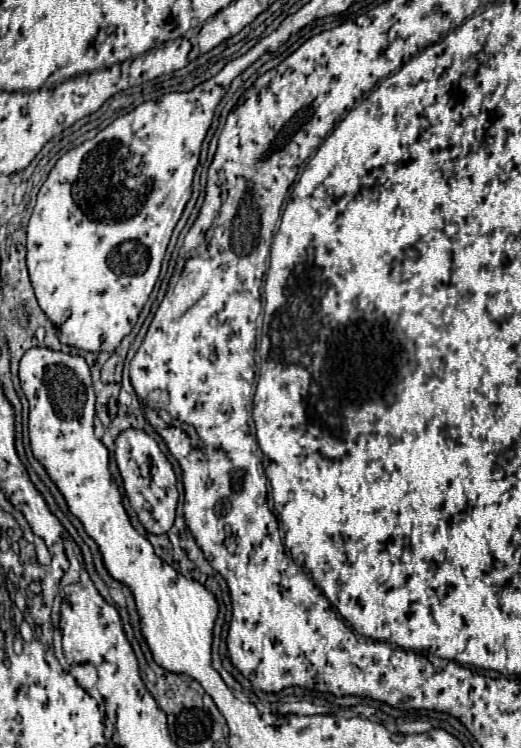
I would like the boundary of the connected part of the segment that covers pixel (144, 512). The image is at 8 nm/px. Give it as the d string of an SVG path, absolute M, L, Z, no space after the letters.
M139 429L123 431L117 437L115 445L117 445L115 461L117 461L119 473L123 477L125 493L127 493L131 507L135 509L141 525L147 529L147 533L153 533L153 535L167 533L173 525L177 497L179 497L177 487L175 487L177 479L175 479L171 463L167 461L165 453L159 449L155 439Z

